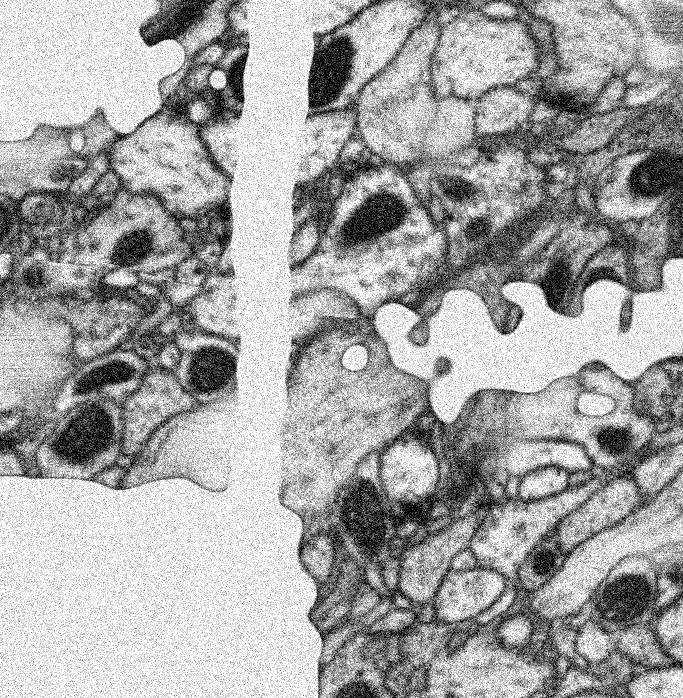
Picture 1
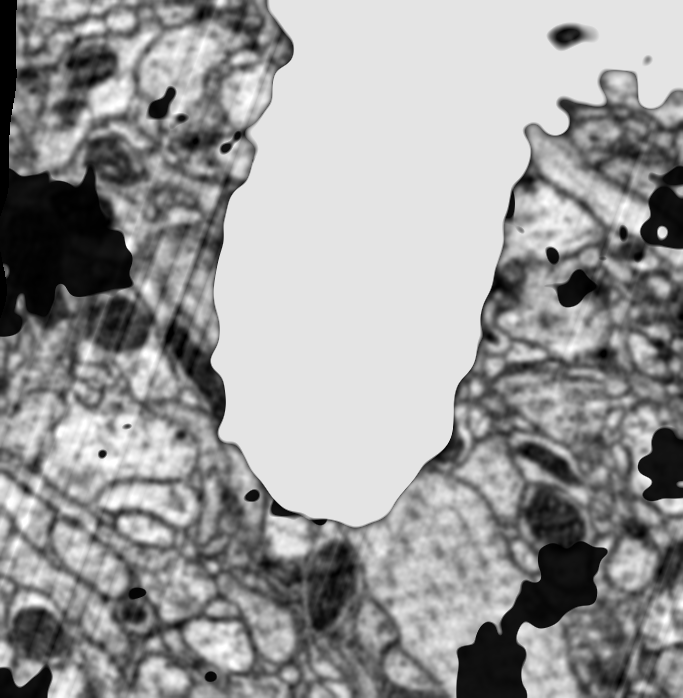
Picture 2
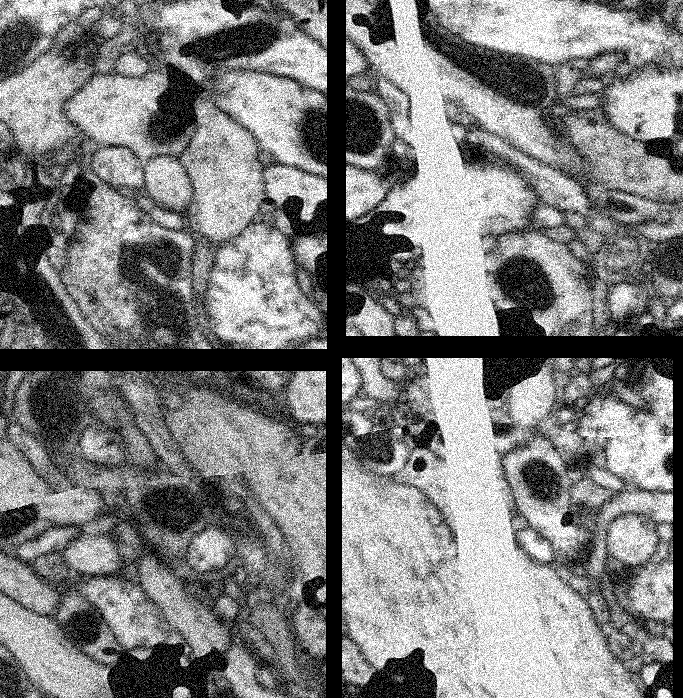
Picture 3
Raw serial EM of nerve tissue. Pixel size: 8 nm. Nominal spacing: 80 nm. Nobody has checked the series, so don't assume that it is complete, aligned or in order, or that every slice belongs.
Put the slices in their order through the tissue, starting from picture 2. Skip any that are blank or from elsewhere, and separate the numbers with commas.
2, 1, 3

